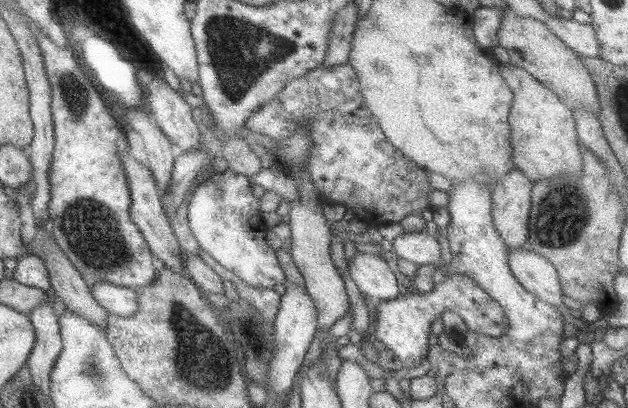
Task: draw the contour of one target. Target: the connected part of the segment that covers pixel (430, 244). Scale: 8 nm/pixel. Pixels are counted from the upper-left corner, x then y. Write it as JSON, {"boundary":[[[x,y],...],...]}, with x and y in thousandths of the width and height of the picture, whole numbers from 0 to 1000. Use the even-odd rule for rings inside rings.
{"boundary":[[[682,564],[670,569],[643,569],[626,588],[627,613],[634,632],[661,645],[664,652],[699,647],[702,610],[699,593]]]}

